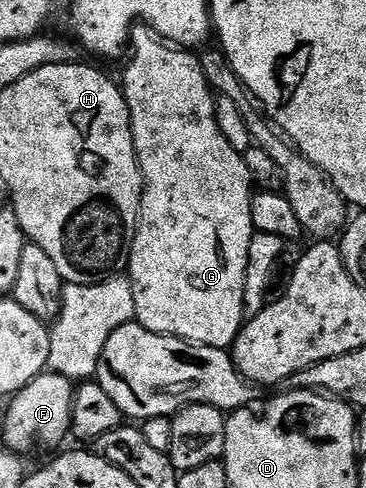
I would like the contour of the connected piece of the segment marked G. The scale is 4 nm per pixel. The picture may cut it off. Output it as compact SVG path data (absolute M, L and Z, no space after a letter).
M138 23L132 26L129 34L128 48L133 49L133 58L125 65L125 81L123 80L123 92L125 102L129 108L129 118L133 124L133 142L137 152L137 162L141 165L141 179L143 192L141 195L141 218L137 224L135 243L131 251L127 276L133 282L135 291L136 320L147 331L165 333L168 337L182 337L184 341L194 341L196 345L210 345L228 350L233 341L240 335L241 326L247 320L245 311L245 280L247 279L247 261L251 251L251 239L254 235L253 220L251 219L251 203L255 186L253 177L247 171L245 158L219 129L217 122L217 102L215 90L210 85L207 75L201 66L201 58L195 52L188 53L188 48L178 47L176 44L167 43L166 38L154 31L152 25Z

